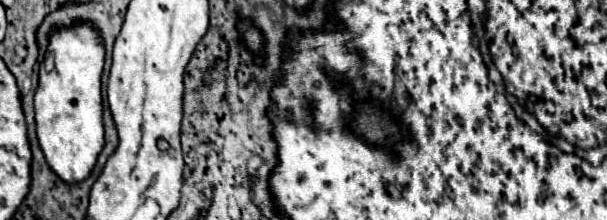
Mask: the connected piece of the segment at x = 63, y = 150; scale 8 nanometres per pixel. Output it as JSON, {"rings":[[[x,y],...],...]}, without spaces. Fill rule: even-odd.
{"rings":[[[80,23],[52,33],[48,51],[54,57],[54,65],[50,71],[44,65],[40,69],[40,85],[34,95],[36,133],[52,171],[64,183],[80,183],[88,179],[104,147],[100,93],[104,47],[100,33],[92,25]]]}

